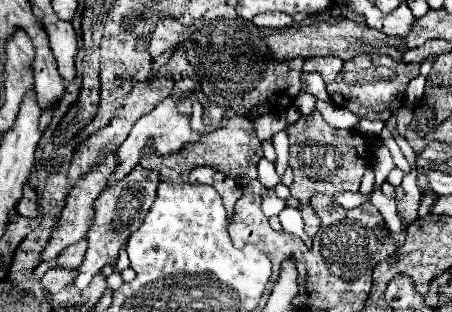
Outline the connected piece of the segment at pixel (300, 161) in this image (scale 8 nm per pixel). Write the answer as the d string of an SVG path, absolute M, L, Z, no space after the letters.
M315 110L315 114L301 116L297 124L291 124L289 128L289 166L293 168L295 182L291 184L291 196L299 202L299 210L305 222L305 232L313 236L317 232L317 212L309 206L313 194L321 192L327 196L333 196L337 192L359 192L361 176L369 164L369 142L365 136L339 130L329 126L323 116Z

